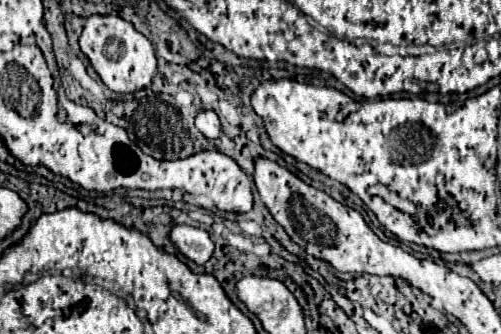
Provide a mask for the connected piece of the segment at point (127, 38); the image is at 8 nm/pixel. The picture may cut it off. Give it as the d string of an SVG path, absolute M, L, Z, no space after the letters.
M89 16L79 38L79 46L91 68L99 74L109 90L119 94L133 94L153 84L153 76L157 72L153 44L141 32L137 32L131 22L119 16Z

